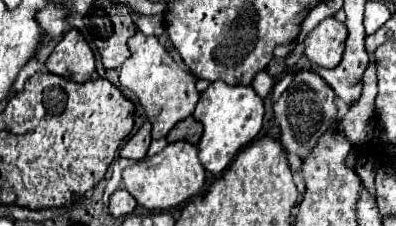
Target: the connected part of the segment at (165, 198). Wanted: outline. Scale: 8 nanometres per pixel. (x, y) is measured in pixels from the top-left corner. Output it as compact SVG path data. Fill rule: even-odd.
M190 142L168 144L162 152L132 162L122 170L122 186L148 210L166 210L196 196L206 182L206 170L198 160L198 148Z

